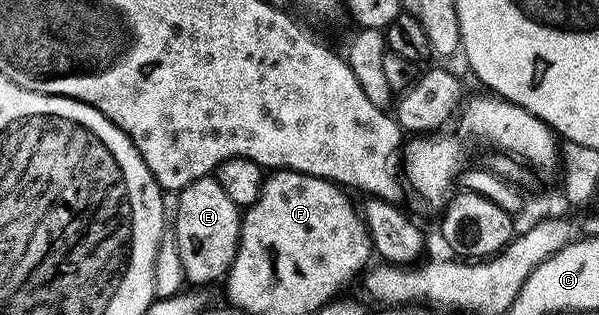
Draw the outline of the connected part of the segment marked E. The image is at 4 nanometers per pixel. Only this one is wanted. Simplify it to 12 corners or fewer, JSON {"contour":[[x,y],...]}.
{"contour":[[216,177],[179,192],[175,250],[193,283],[224,280],[242,212]]}

